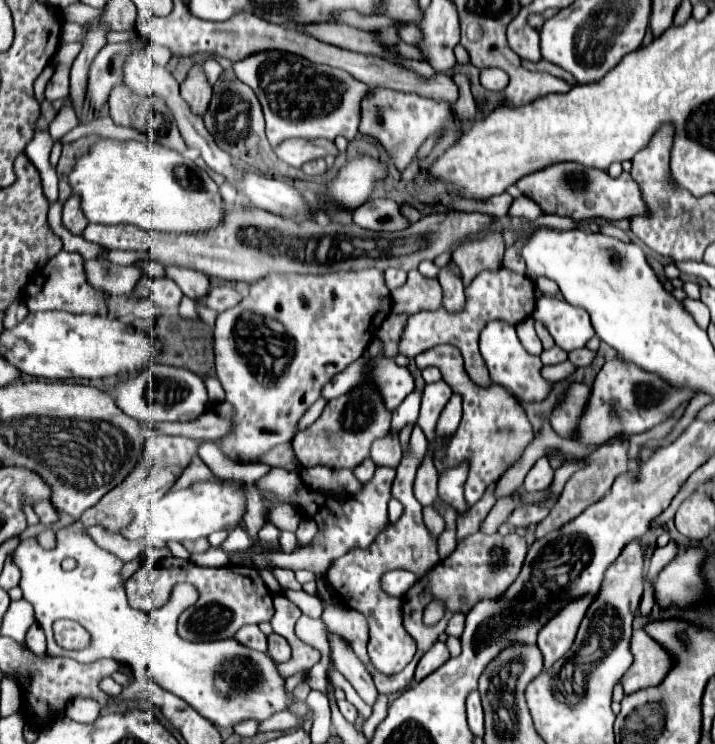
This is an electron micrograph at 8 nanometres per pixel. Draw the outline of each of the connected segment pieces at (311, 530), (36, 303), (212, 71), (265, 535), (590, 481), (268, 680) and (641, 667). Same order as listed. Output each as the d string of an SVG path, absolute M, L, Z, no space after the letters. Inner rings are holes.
M303 517L296 531L297 541L302 545L308 545L317 533L317 525L312 519Z
M58 252L44 268L40 268L36 274L32 274L24 300L28 304L30 312L42 312L42 310L64 310L72 314L96 314L96 316L114 316L108 308L108 298L110 294L92 286L88 282L86 270L84 270L84 258L78 252Z
M208 57L203 63L203 68L206 77L210 80L210 84L213 86L223 71L221 66L214 57Z
M266 522L266 524L260 528L258 536L260 536L260 540L272 542L272 540L278 540L278 536L280 536L280 530L278 530L278 528L276 528L272 522Z
M614 442L614 444L602 446L602 448L598 448L596 452L592 452L592 454L586 458L586 466L584 466L582 470L578 470L578 472L566 482L564 492L560 494L558 502L552 506L550 514L546 516L546 520L542 520L542 522L536 526L534 538L542 538L546 532L564 526L566 522L570 522L570 520L574 520L576 516L580 516L590 504L594 504L596 500L600 500L602 496L606 496L606 494L610 492L610 486L612 486L614 478L630 468L626 452L628 452L628 442Z
M76 520L64 528L58 528L56 546L50 550L42 548L36 538L24 538L20 542L20 546L16 548L12 560L22 572L20 588L24 592L24 598L34 606L36 620L42 626L42 630L46 632L50 656L68 656L78 662L92 662L98 658L114 658L122 666L130 668L130 672L136 678L144 676L144 678L156 682L164 690L186 700L198 714L208 718L212 724L222 726L222 728L234 728L236 724L240 724L244 720L264 722L270 716L274 716L276 712L284 712L292 704L298 702L296 696L286 690L284 678L280 676L276 662L270 658L268 652L258 652L254 648L248 648L248 646L240 644L236 638L224 638L224 640L212 640L212 642L190 642L190 640L184 640L178 636L176 620L178 620L180 612L188 608L190 604L194 604L198 598L198 594L191 584L176 584L173 588L174 598L158 610L144 612L144 610L132 608L128 604L128 596L126 596L124 580L122 580L124 562L118 556L114 556L108 550L94 544L94 540L86 532L86 526L80 520ZM64 558L76 558L76 562L80 562L80 564L72 572L64 572L62 564L60 564ZM58 618L70 618L70 620L80 622L90 632L94 644L88 650L76 650L76 652L68 652L68 650L56 646L56 642L52 638L52 622Z
M644 630L632 632L630 652L634 662L620 678L624 694L632 694L664 680L664 672L668 672L668 654Z

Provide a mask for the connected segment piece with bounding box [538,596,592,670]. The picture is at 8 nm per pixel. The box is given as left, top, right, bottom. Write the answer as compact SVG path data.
M584 596L584 600L576 604L568 604L568 608L560 612L560 616L554 616L550 624L546 624L540 630L538 648L544 656L544 670L552 668L552 664L562 656L566 656L566 652L572 648L580 620L584 618L584 612L590 602L592 602L592 596Z

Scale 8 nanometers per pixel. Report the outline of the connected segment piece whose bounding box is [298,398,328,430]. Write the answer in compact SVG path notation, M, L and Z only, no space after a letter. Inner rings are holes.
M319 398L312 406L310 406L310 410L304 414L304 418L302 420L298 420L298 428L302 430L302 428L308 428L316 418L320 416L322 410L327 404L327 400L324 398Z

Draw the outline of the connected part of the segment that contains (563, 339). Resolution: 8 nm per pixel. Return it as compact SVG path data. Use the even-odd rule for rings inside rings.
M544 294L536 302L534 318L544 322L556 346L560 346L566 352L584 348L586 342L594 336L588 312L580 306L568 304L560 296Z

